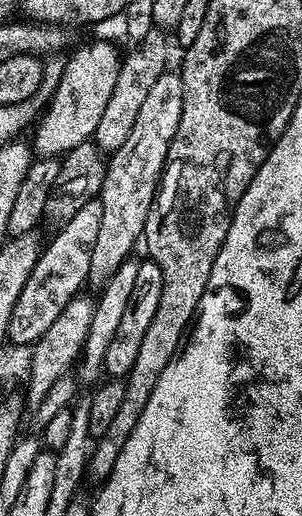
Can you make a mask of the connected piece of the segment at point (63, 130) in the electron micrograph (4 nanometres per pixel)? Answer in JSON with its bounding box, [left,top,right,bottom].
[34,40,121,158]

